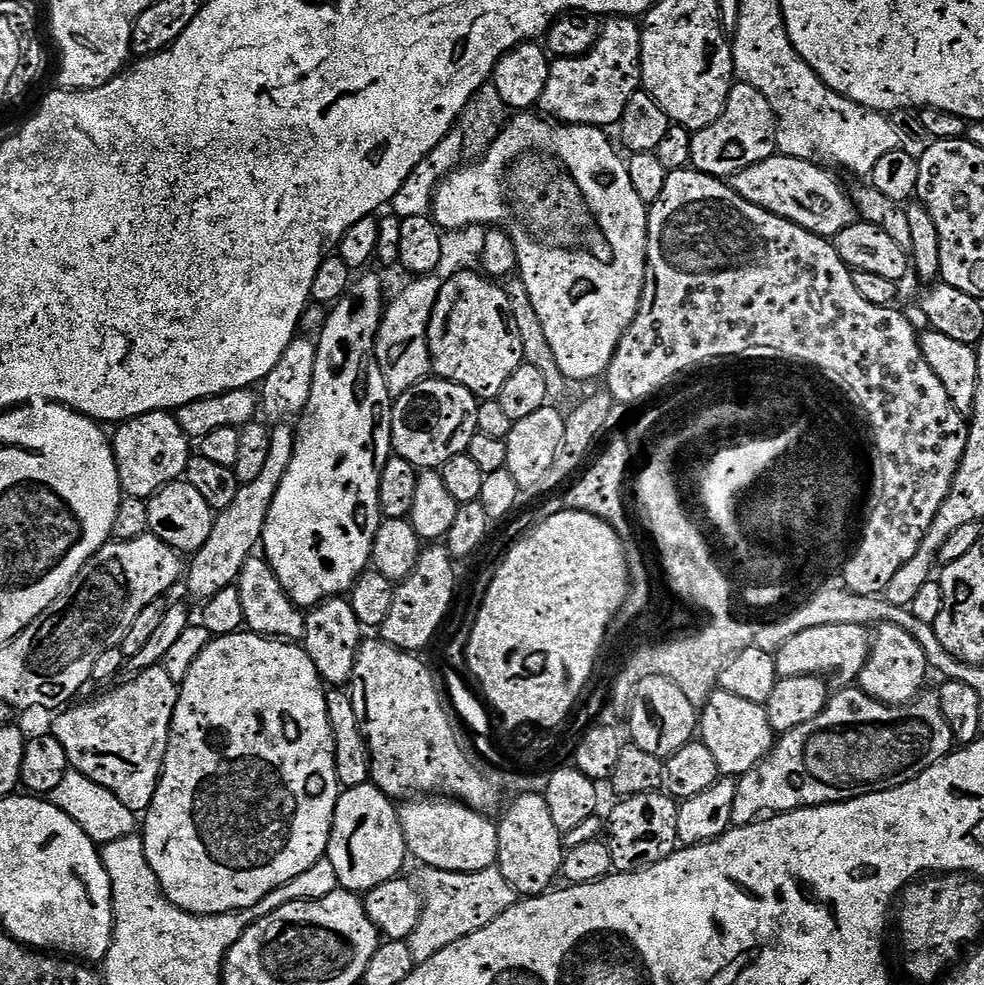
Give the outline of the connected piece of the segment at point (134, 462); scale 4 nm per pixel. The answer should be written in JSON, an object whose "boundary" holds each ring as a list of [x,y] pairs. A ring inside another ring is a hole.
{"boundary":[[[154,411],[123,421],[117,428],[119,429],[116,434],[114,432],[112,436],[113,452],[119,468],[121,491],[125,495],[144,500],[151,499],[154,493],[159,492],[170,483],[175,483],[187,473],[188,463],[192,457],[192,450],[190,450],[192,444],[177,423],[173,413]]]}

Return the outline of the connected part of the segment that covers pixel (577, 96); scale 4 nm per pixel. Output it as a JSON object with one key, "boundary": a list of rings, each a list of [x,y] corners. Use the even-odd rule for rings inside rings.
{"boundary":[[[613,16],[603,21],[596,44],[586,54],[553,59],[539,111],[561,124],[581,124],[605,130],[611,129],[611,124],[612,127],[619,125],[626,102],[642,88],[640,29],[641,25],[635,19]]]}

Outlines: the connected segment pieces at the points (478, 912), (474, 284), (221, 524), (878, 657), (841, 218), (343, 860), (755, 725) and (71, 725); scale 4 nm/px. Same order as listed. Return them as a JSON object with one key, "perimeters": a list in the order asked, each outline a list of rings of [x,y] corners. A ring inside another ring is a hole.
{"perimeters":[[[[493,866],[477,872],[447,872],[437,868],[424,868],[421,871],[418,887],[422,893],[424,909],[418,926],[407,938],[410,954],[414,954],[416,964],[424,964],[434,954],[454,946],[462,938],[490,926],[498,914],[506,914],[510,906],[518,903],[514,886],[502,878],[500,869]]],[[[464,270],[453,271],[456,273],[441,283],[438,298],[432,305],[432,317],[428,323],[431,375],[454,382],[458,386],[466,386],[466,390],[470,390],[480,400],[495,400],[499,397],[502,386],[506,386],[506,378],[510,378],[510,374],[514,374],[514,370],[518,370],[518,366],[524,363],[522,334],[518,334],[518,326],[512,317],[507,291],[501,285],[499,288],[495,279],[479,271],[460,271]]],[[[284,422],[277,423],[271,429],[270,450],[266,457],[266,466],[262,474],[249,484],[241,484],[238,498],[234,498],[234,506],[226,506],[224,512],[215,513],[210,538],[191,557],[192,565],[186,568],[186,584],[188,592],[197,596],[200,602],[209,600],[218,590],[231,588],[240,579],[240,572],[249,556],[257,551],[264,539],[266,514],[274,502],[274,494],[278,494],[278,486],[290,466],[290,458],[296,449],[297,437]]],[[[882,624],[875,629],[872,653],[868,655],[858,686],[870,698],[883,704],[911,704],[925,691],[924,679],[928,675],[928,659],[922,646],[918,646],[918,642],[914,642],[914,638],[910,638],[910,634],[902,630],[902,626]]],[[[774,154],[754,166],[746,166],[740,172],[736,172],[731,176],[730,183],[737,194],[746,198],[746,202],[754,202],[754,206],[762,206],[762,210],[786,218],[790,222],[802,226],[802,230],[810,230],[815,236],[834,238],[842,230],[846,230],[846,226],[850,226],[854,222],[854,205],[851,195],[846,190],[844,193],[843,186],[826,169],[819,168],[816,164],[819,163]]],[[[371,782],[341,791],[334,810],[326,859],[334,866],[343,891],[367,894],[374,886],[397,879],[403,873],[400,871],[404,868],[404,859],[409,856],[397,805],[385,792]]],[[[723,690],[713,692],[704,703],[698,716],[698,736],[706,750],[714,754],[714,762],[718,762],[721,773],[728,778],[742,777],[751,768],[758,767],[774,747],[767,707]]],[[[163,666],[137,672],[128,679],[132,680],[86,701],[85,704],[76,702],[65,707],[57,715],[61,716],[53,722],[50,732],[58,738],[58,742],[62,742],[62,750],[66,750],[66,758],[75,771],[86,774],[86,778],[90,778],[90,782],[98,782],[98,786],[106,786],[106,790],[117,796],[122,806],[137,814],[143,814],[148,811],[154,798],[160,772],[164,768],[172,715],[180,697],[180,689]]]]}

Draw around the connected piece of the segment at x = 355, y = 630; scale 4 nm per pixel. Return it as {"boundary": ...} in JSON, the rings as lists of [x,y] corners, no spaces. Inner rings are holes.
{"boundary":[[[333,598],[323,600],[311,609],[304,618],[302,646],[310,654],[321,680],[328,686],[344,686],[353,679],[356,671],[356,655],[366,632],[354,614],[351,599]]]}

